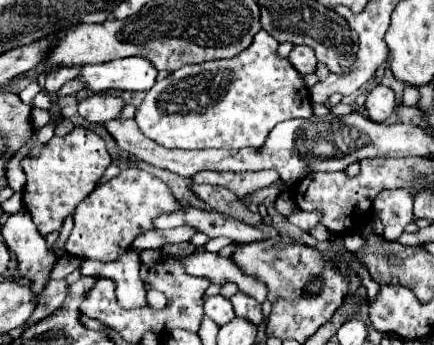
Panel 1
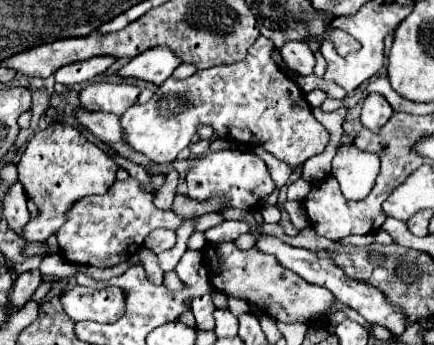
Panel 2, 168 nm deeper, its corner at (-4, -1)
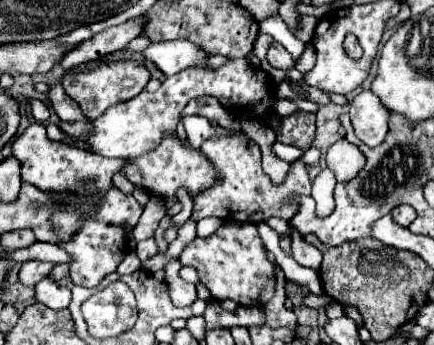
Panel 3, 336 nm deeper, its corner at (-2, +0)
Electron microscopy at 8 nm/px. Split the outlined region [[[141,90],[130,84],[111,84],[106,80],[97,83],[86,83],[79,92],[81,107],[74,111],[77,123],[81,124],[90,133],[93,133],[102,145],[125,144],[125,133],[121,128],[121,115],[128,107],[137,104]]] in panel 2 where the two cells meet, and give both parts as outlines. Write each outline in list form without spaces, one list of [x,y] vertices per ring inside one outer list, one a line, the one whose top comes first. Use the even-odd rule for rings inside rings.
[[[102,80],[97,83],[86,83],[83,89],[79,92],[79,101],[81,108],[87,109],[87,111],[97,111],[103,113],[110,113],[121,116],[128,107],[137,104],[137,98],[141,90],[136,86],[130,84],[111,84],[106,80]]]
[[[77,108],[74,111],[77,123],[93,133],[102,145],[125,144],[125,133],[121,128],[121,116]]]

